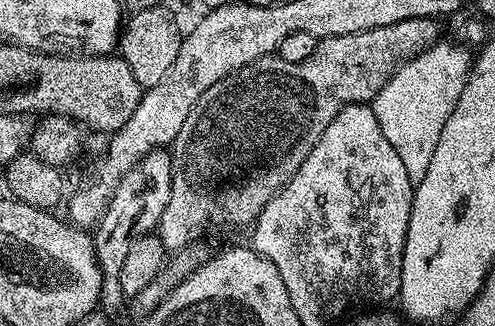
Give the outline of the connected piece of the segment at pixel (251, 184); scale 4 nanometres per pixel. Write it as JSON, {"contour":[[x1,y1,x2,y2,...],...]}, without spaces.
{"contour":[[415,17,414,19,402,19,398,23,390,23,386,27,354,31,350,35,325,37,317,40,314,55,310,55,310,59,302,59,302,63,286,63,286,59,282,59,278,55,260,57,254,63,250,63,239,69,238,72,223,77,218,83,214,83,214,87,207,89,194,103,190,115,186,115,186,123,182,123,182,131,178,131,175,141,170,146,172,155,170,203,166,203,166,211,162,211,158,226,158,236,165,250,187,250,189,248,188,241,194,240,199,235,200,229,208,229,211,225,251,226,257,215,266,207,266,203,270,203,270,199,274,199,274,195,279,193,287,185,288,180,296,174,298,167,302,167,302,163,306,163,306,155,310,155,310,151,314,151,318,139,322,139,326,127,330,127,330,123,336,118,338,111,342,111,347,105,363,105,372,102,378,95,378,91,382,91,382,87,390,80,399,66,412,60,418,54,425,53,431,45,441,40,442,33,440,33,436,24,438,24,438,21,435,17]]}

